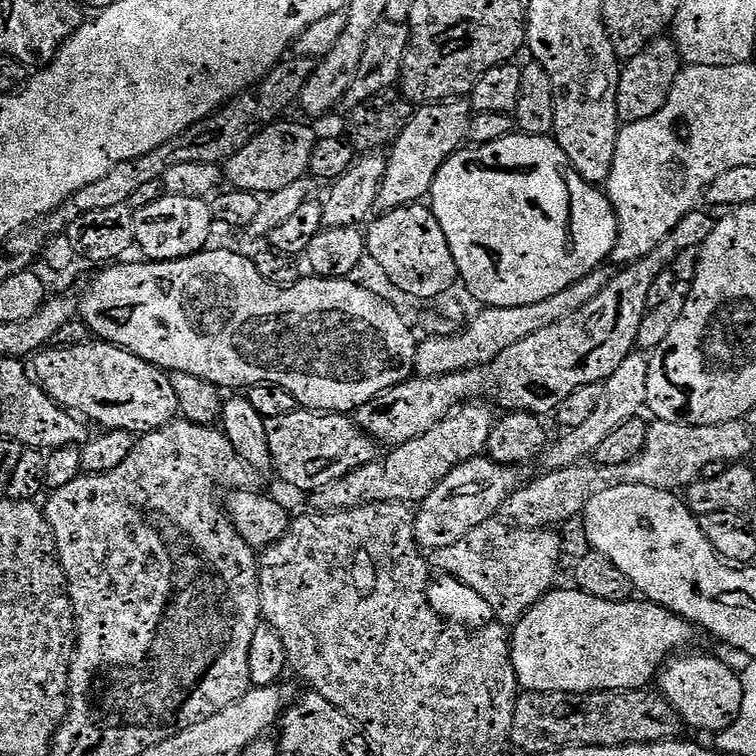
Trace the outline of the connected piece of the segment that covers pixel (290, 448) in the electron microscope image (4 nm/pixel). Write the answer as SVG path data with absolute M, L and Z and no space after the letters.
M295 410L274 417L266 423L270 442L272 468L292 488L313 494L320 487L338 482L344 475L374 463L378 445L360 429L359 423L348 414L325 414L311 410Z

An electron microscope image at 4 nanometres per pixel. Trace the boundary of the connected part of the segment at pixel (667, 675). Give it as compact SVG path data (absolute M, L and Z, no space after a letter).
M684 656L681 660L675 660L658 676L659 691L668 705L681 721L685 720L700 732L717 734L726 731L742 708L743 688L737 669L723 664L716 656Z

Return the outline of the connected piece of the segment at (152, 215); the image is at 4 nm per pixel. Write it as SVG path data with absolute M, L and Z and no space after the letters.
M164 194L154 203L135 211L133 215L135 245L151 263L180 260L203 251L214 228L209 201L203 198Z

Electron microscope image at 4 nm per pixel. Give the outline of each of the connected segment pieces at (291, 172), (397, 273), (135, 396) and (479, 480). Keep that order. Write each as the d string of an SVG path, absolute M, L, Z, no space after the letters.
M277 122L263 128L238 154L234 154L222 165L222 176L233 189L255 194L269 194L283 190L292 182L309 175L310 154L314 154L314 146L318 133L304 124L284 124Z
M427 203L407 204L404 208L395 208L393 212L377 215L375 218L377 220L373 219L366 228L367 255L372 256L386 270L387 277L398 289L404 291L413 301L435 301L452 292L452 283L457 283L458 280L454 254L450 254L450 242L446 242L446 234L442 234L442 226L438 226L438 218L434 218Z
M91 343L72 344L69 348L49 346L35 353L35 379L55 404L68 409L73 414L79 414L85 421L93 420L94 423L101 424L101 429L131 434L153 432L177 419L180 407L169 373L165 372L163 368L147 364L142 358L138 358L124 348L119 348L116 344Z
M491 458L466 461L456 467L415 509L416 540L421 549L433 553L454 546L470 530L493 519L517 491L516 472L515 467L501 466Z

